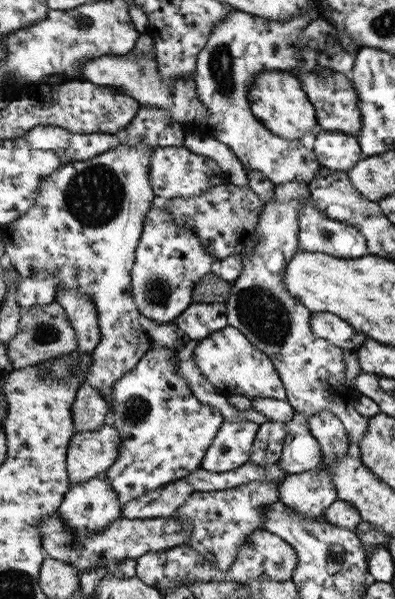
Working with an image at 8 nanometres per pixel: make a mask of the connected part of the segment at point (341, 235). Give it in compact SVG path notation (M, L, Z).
M312 199L309 200L306 206L300 209L299 225L299 249L302 249L302 251L326 253L339 259L357 259L358 257L365 257L370 254L366 238L358 228L322 215L322 213L315 209Z

